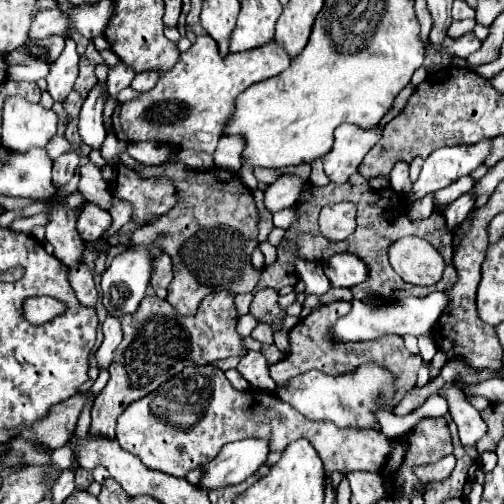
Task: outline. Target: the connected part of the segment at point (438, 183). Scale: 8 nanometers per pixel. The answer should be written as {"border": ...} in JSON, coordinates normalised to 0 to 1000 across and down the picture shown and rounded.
{"border":[[[952,278],[952,286],[881,290],[841,317],[833,353],[821,361],[817,381],[806,393],[810,405],[821,397],[893,369],[901,357],[929,349],[972,310],[976,278]]]}

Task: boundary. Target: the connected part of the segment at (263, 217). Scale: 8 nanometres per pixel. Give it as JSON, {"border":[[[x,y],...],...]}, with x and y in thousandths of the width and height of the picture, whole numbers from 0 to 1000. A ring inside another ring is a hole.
{"border":[[[516,417],[516,464],[512,464],[512,476],[524,480],[532,472],[532,464],[536,464],[540,452],[544,452],[544,444],[540,444],[540,421]]]}

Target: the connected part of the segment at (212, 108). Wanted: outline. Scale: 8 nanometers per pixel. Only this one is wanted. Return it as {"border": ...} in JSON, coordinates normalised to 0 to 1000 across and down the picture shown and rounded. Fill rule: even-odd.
{"border":[[[413,67],[393,71],[381,95],[357,107],[345,135],[317,143],[317,159],[298,183],[230,210],[222,258],[246,282],[294,278],[425,306],[433,274],[444,266],[444,254],[468,214],[468,190],[476,190],[476,183],[492,171],[556,147],[571,135],[575,119],[579,115],[563,91],[548,79],[536,79],[500,103],[456,103],[437,111],[437,103],[429,103],[429,83]]]}

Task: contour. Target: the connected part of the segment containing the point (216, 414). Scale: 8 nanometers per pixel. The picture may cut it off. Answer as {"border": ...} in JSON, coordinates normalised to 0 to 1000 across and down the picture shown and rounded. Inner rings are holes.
{"border":[[[417,722],[373,726],[310,778],[262,798],[234,825],[230,845],[230,873],[250,897],[274,905],[294,929],[353,948],[365,948],[381,929],[421,913],[444,881],[484,869],[532,873],[536,897],[563,897],[579,873],[611,869],[631,893],[651,940],[698,933],[750,937],[774,893],[774,869],[758,857],[710,849],[675,853],[667,841],[619,837],[595,825],[595,817],[571,798],[560,798],[548,782],[508,770],[468,778],[468,770],[452,762],[448,742]]]}

